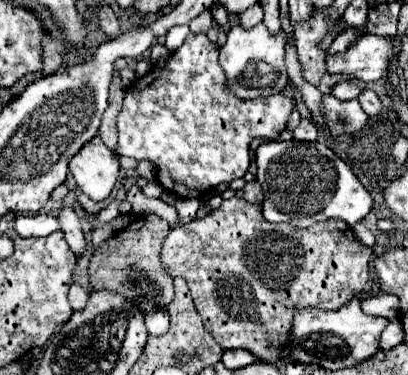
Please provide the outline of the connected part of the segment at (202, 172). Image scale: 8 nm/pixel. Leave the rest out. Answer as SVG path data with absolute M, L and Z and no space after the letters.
M188 33L184 45L172 53L166 67L154 69L138 79L124 97L124 107L118 115L118 155L134 157L138 161L150 159L158 167L158 181L164 189L172 191L182 199L200 199L220 183L244 177L250 165L250 143L258 137L276 139L294 109L294 101L276 93L270 97L258 97L242 101L226 89L226 75L218 65L218 47L208 41L206 35Z

